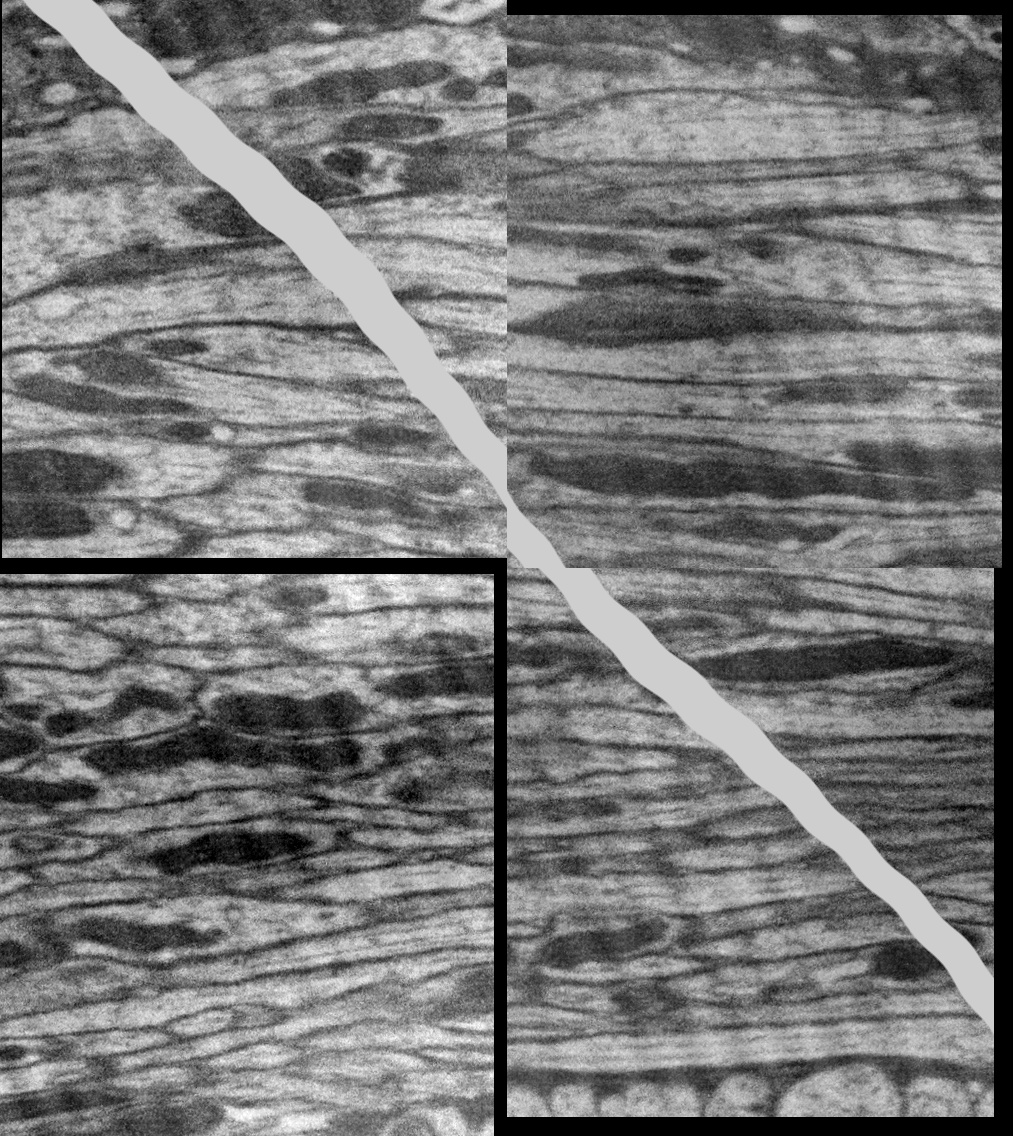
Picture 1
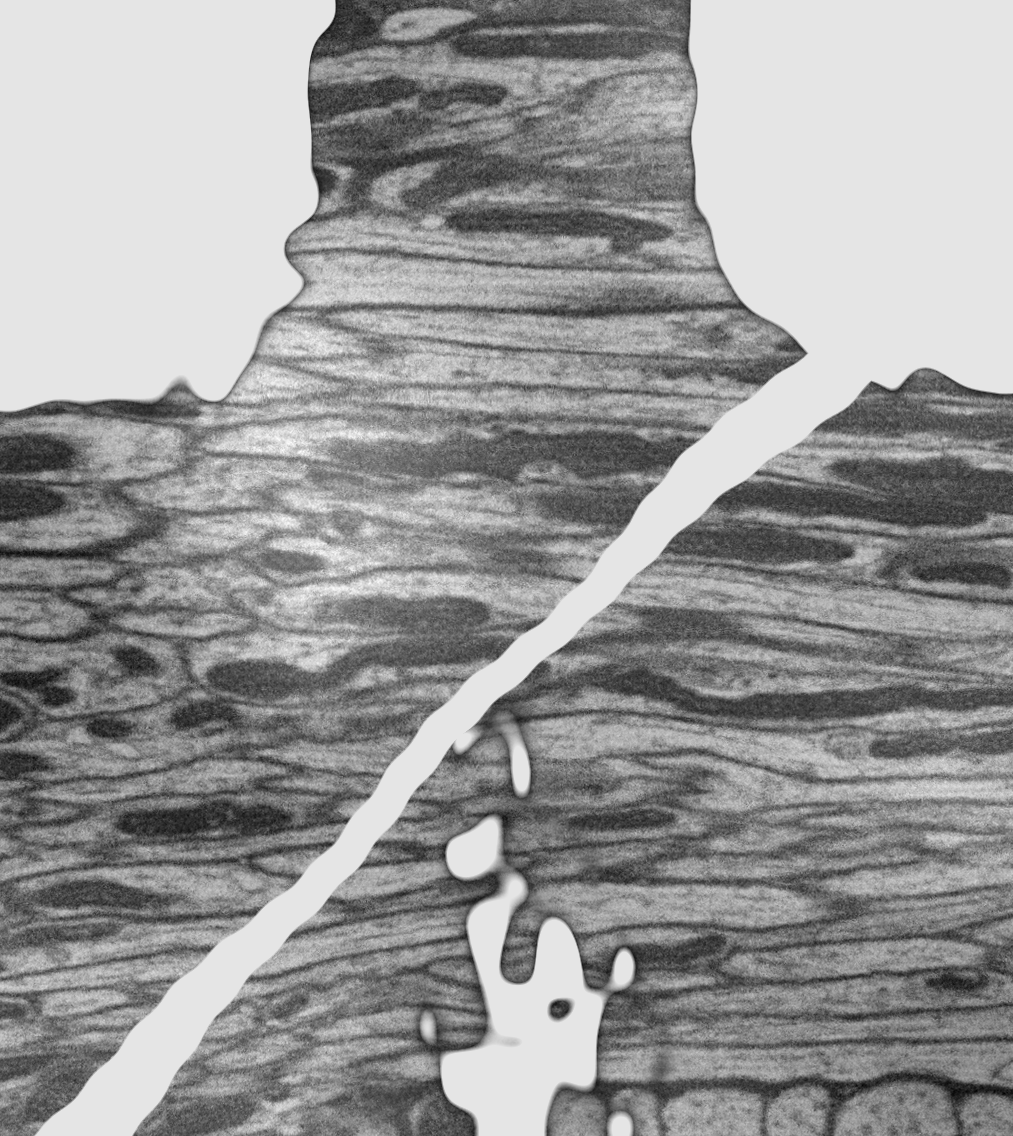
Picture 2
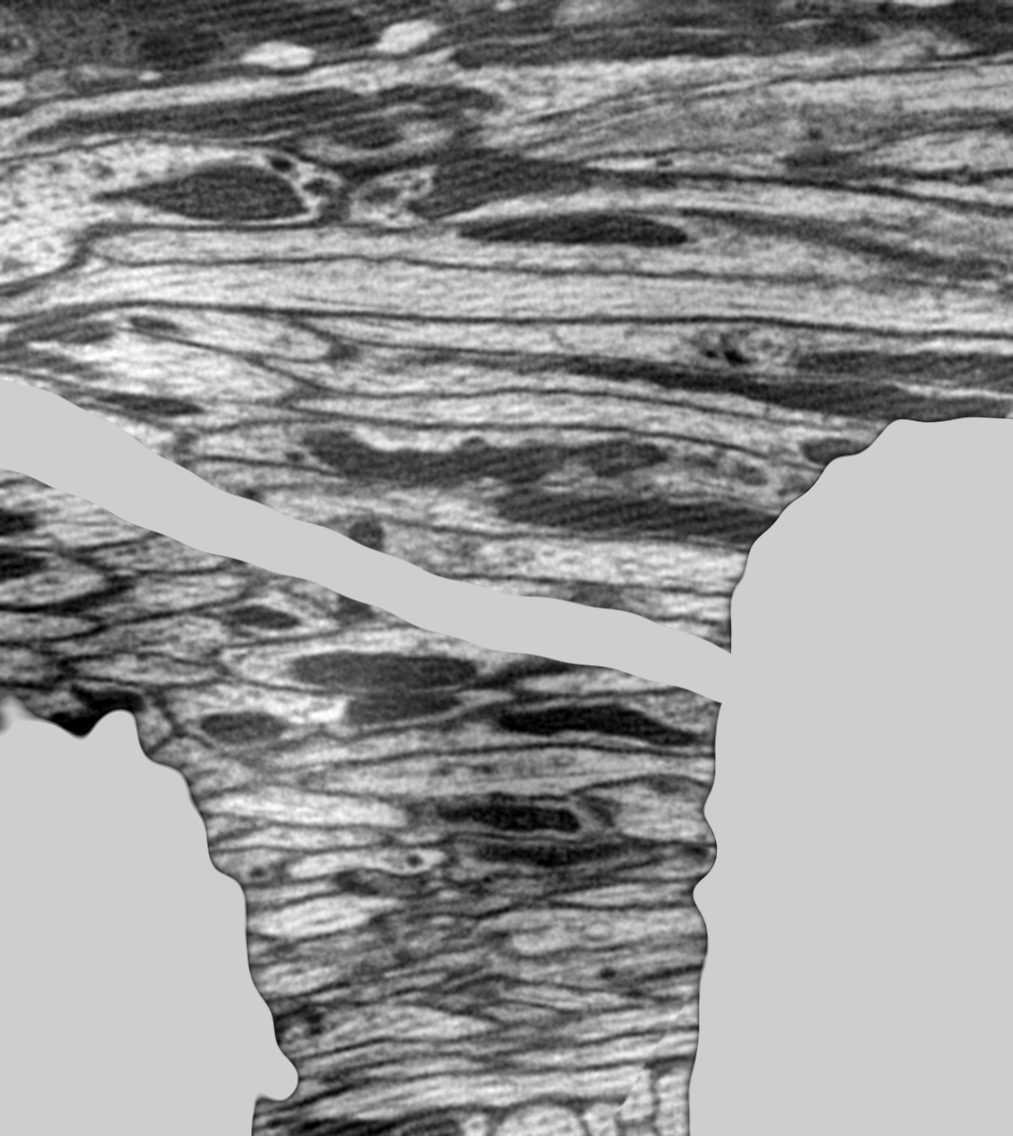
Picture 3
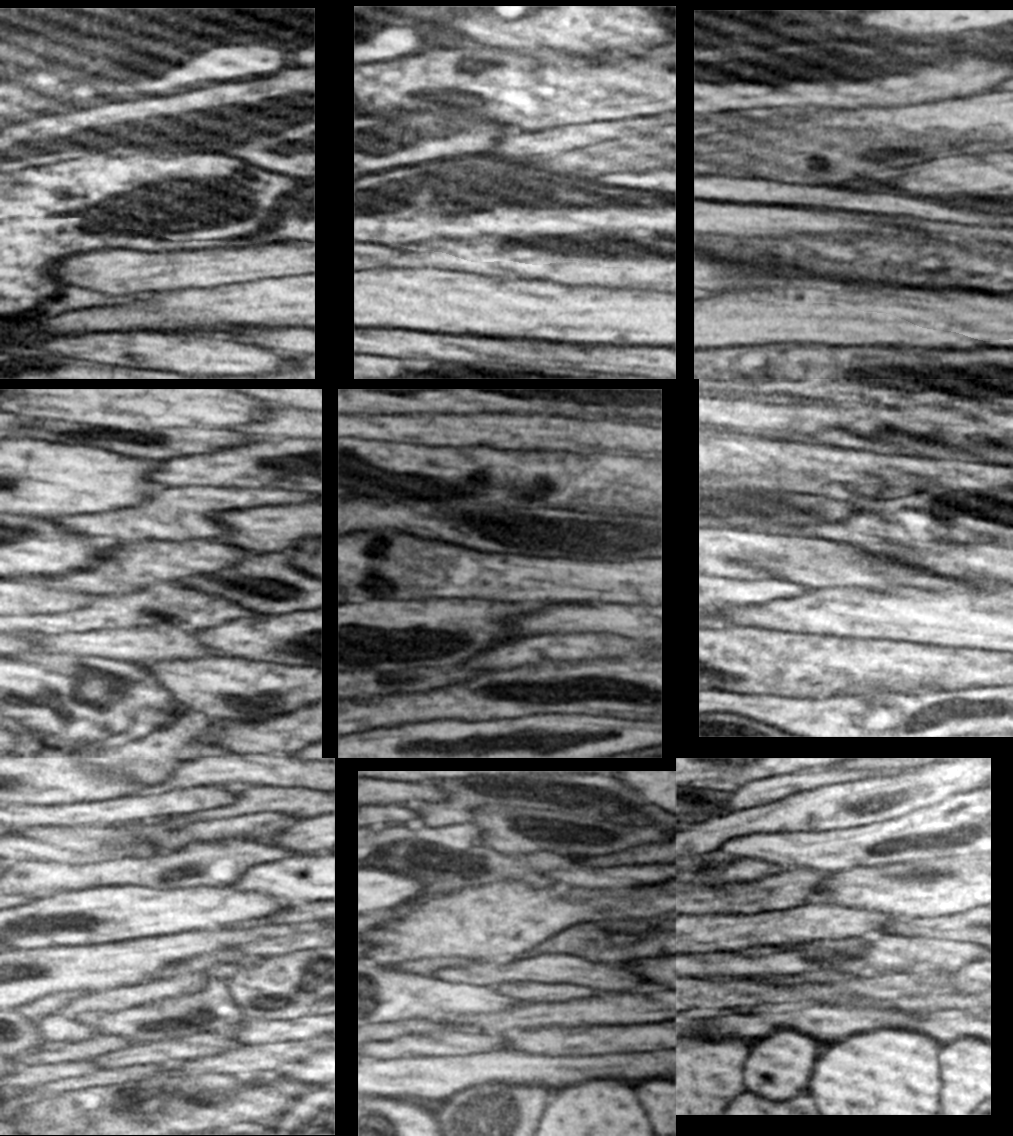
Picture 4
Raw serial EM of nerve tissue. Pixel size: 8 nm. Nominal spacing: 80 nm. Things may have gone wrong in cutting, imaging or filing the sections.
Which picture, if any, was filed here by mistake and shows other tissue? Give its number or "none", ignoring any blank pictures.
none

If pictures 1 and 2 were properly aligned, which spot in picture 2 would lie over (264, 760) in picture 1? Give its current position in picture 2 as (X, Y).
(269, 729)

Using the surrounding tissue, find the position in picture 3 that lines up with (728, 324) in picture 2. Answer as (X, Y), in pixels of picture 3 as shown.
(748, 338)

